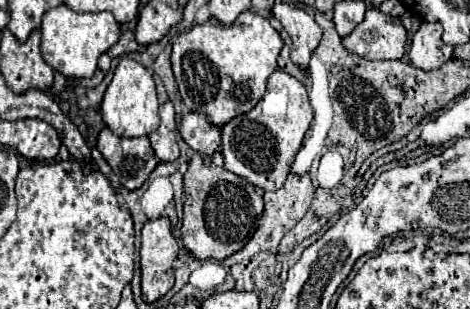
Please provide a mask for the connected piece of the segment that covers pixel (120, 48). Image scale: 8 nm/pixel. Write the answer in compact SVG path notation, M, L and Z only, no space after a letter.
M126 31L126 33L122 33L122 37L118 39L118 43L108 49L108 55L110 55L110 57L120 57L120 55L132 53L132 51L144 51L144 47L136 43L132 31Z

